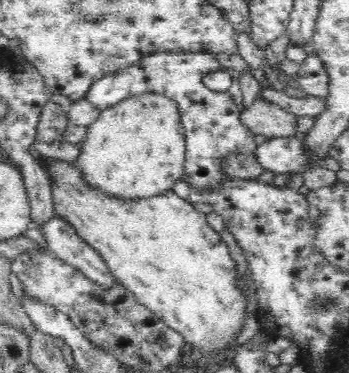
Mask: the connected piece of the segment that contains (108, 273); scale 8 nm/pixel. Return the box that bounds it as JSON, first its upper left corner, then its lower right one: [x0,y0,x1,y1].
[41,217,120,290]

